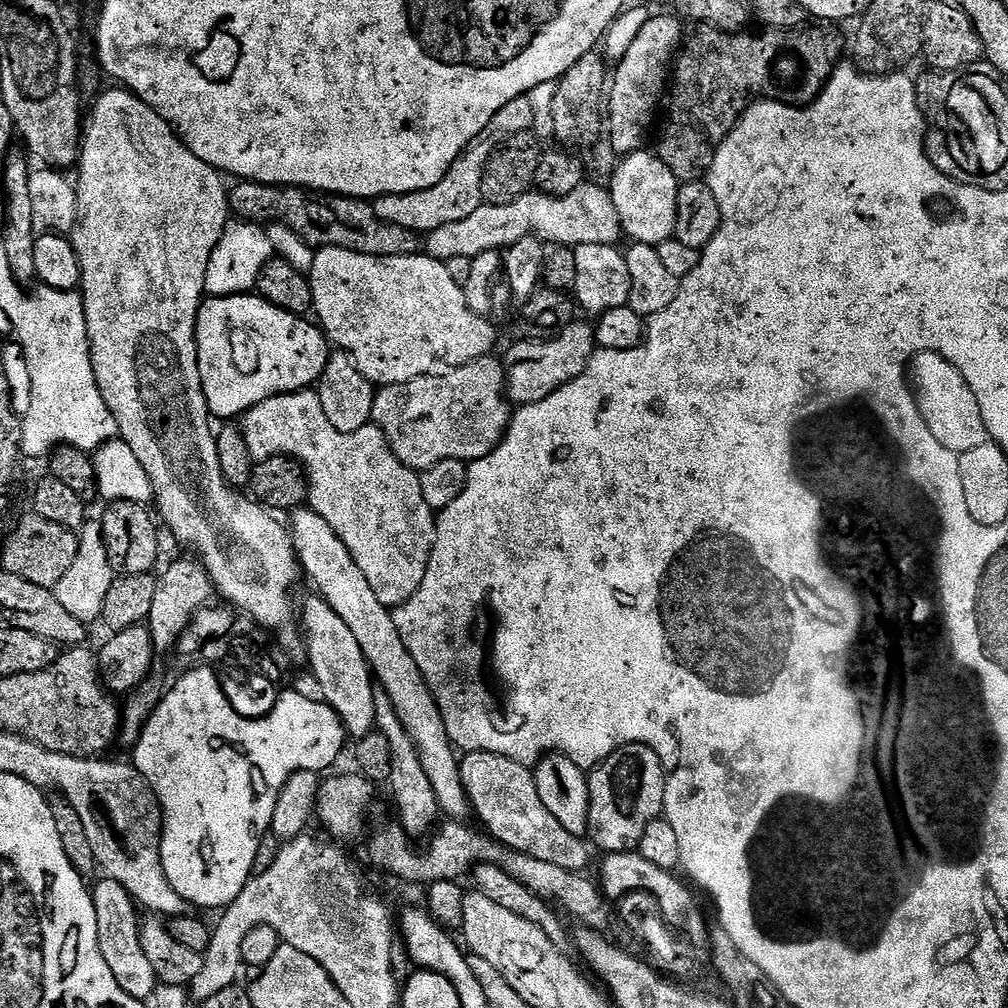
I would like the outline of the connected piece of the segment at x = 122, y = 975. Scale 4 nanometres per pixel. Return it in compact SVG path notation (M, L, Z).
M100 878L91 893L94 914L98 916L98 946L102 950L102 958L106 958L106 966L110 966L110 974L114 974L118 986L122 986L122 990L126 990L126 994L135 1000L151 1001L158 981L154 966L150 966L146 954L142 954L140 924L136 920L138 908L132 895L118 881L107 878Z

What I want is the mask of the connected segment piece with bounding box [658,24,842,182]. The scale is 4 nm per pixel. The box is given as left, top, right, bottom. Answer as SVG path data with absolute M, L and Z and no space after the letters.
M701 24L693 27L693 32L689 31L682 41L682 47L674 61L674 67L670 72L670 96L672 92L672 101L668 104L668 125L664 128L664 133L660 136L660 148L658 155L666 166L670 166L672 173L677 176L681 182L699 181L707 173L708 168L714 162L716 147L719 146L727 136L732 132L732 128L743 116L745 110L754 102L761 100L779 100L781 104L789 106L807 106L819 96L821 89L824 88L825 81L832 73L832 69L841 63L840 40L832 32L823 32L820 28L812 28L809 32L805 30L785 30L782 28L761 27L761 32L752 32L753 30L741 30L739 32L720 32L708 24Z

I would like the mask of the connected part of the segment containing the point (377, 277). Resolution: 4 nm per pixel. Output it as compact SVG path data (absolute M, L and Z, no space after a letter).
M321 248L316 252L313 268L307 273L307 278L308 285L312 291L312 312L318 321L319 327L339 351L346 353L351 358L354 366L373 386L408 384L414 378L433 375L437 370L447 370L449 368L457 368L463 364L469 364L478 358L489 355L493 351L492 347L496 344L495 326L497 327L497 325L488 316L474 314L474 310L470 310L470 306L466 306L464 289L458 286L458 282L454 282L454 278L450 278L450 270L447 263L430 258L427 254L414 256L367 256L366 254L358 254L354 250Z

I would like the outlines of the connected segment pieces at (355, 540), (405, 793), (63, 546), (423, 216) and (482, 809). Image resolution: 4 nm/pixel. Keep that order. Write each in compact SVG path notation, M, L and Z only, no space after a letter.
M305 390L303 392L287 392L281 396L266 398L266 402L258 402L258 406L254 406L249 412L244 413L242 431L246 450L252 455L253 461L264 460L268 456L293 456L294 459L299 460L304 465L304 471L308 473L308 504L313 512L322 518L326 518L330 530L334 530L334 534L338 534L338 538L342 538L342 546L346 546L346 550L350 550L350 558L354 558L354 562L358 562L358 570L362 570L366 582L370 582L370 590L374 590L378 602L382 602L390 610L395 610L416 593L418 586L422 586L422 578L426 578L426 566L436 537L437 513L430 506L426 506L426 498L422 498L419 475L405 466L392 453L380 428L370 422L362 430L354 430L354 434L342 434L338 430L334 430L334 426L330 426L330 422L326 422L326 414L322 410L319 391Z
M379 690L374 694L374 714L376 715L375 731L380 732L390 746L391 771L386 788L392 791L392 800L396 803L397 814L400 815L399 827L403 828L409 837L424 835L427 837L442 816L438 798L434 798L434 788L430 786L430 778L426 778L414 742L410 734L406 734L406 726L398 722L398 714L394 714L394 706L390 698Z
M25 512L25 516L13 526L12 533L4 540L2 566L10 574L18 574L18 578L26 578L26 582L34 586L55 589L78 554L79 535L73 529L58 526L58 522L50 522L36 512Z
M527 96L514 98L502 110L490 118L486 130L478 134L473 142L450 166L448 173L438 182L438 186L430 186L430 190L418 190L410 194L390 194L389 196L378 196L374 201L374 207L378 218L386 222L394 222L398 226L406 226L406 230L417 234L427 234L438 230L438 226L446 226L449 222L459 222L462 218L467 218L469 214L474 214L482 204L479 199L480 188L480 168L484 164L485 156L492 150L492 146L504 136L512 132L527 132L534 122L534 109L530 107Z
M470 752L460 760L460 781L468 795L471 811L474 816L476 812L477 818L484 823L483 831L493 840L530 858L562 866L562 870L584 872L587 869L589 845L565 830L562 822L546 810L529 765L489 752Z

